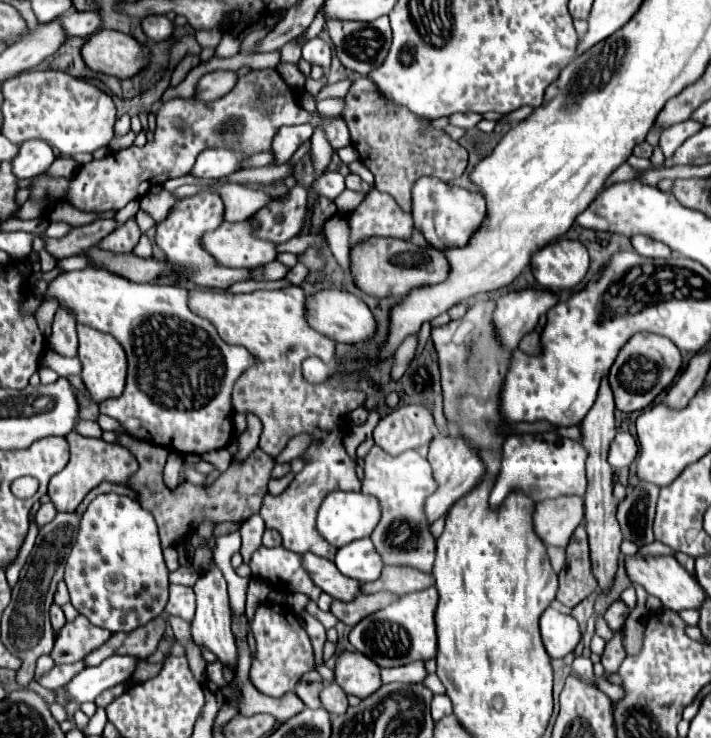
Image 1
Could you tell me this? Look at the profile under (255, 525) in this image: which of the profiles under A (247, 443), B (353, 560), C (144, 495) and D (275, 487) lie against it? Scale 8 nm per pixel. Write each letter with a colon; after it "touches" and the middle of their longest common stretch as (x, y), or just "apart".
A: apart
B: apart
C: touches (249, 516)
D: apart

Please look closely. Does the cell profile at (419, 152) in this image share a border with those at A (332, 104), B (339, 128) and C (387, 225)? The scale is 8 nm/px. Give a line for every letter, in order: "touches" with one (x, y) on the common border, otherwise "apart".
A: touches (343, 108)
B: touches (348, 130)
C: touches (393, 199)

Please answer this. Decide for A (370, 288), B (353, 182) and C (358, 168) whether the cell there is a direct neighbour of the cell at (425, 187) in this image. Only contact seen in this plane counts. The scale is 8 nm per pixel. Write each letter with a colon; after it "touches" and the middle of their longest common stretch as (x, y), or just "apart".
A: touches (434, 247)
B: apart
C: apart

